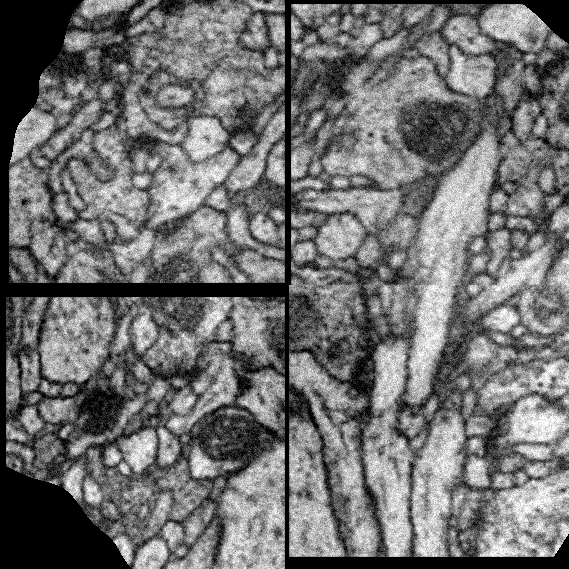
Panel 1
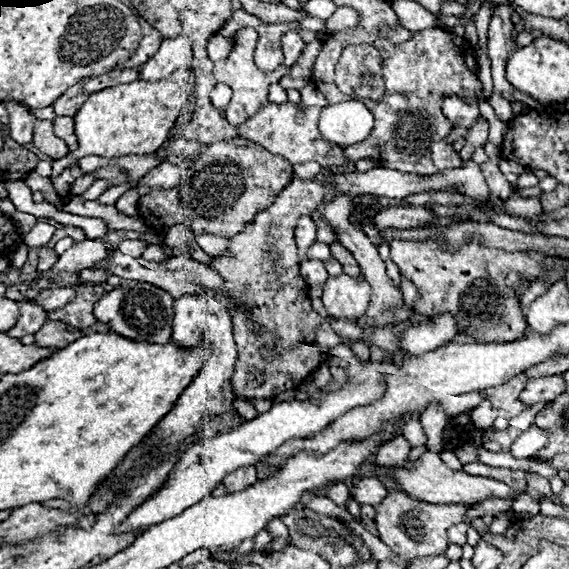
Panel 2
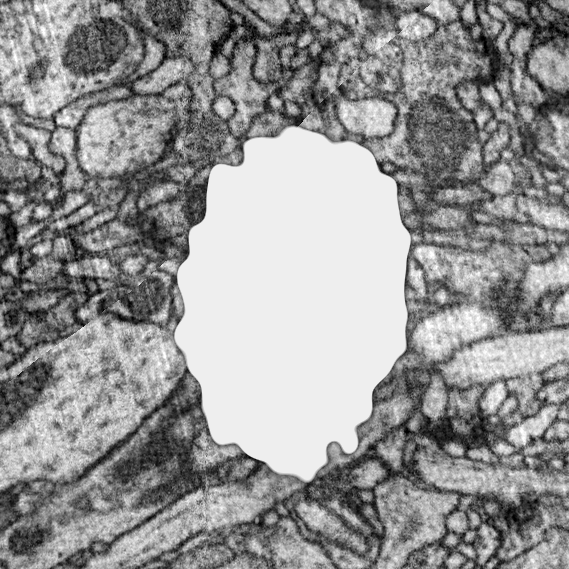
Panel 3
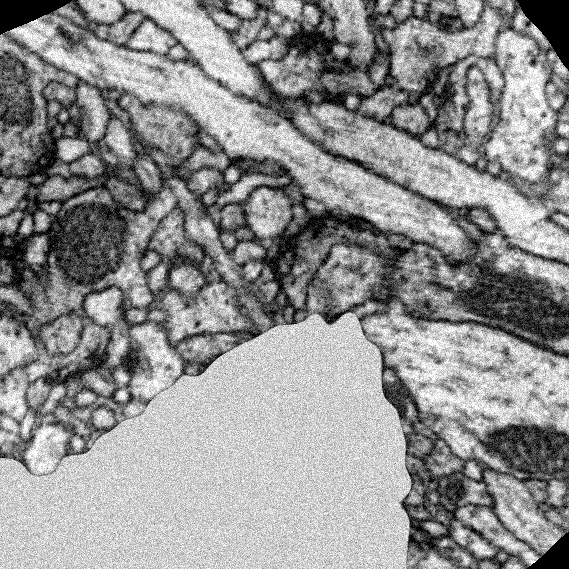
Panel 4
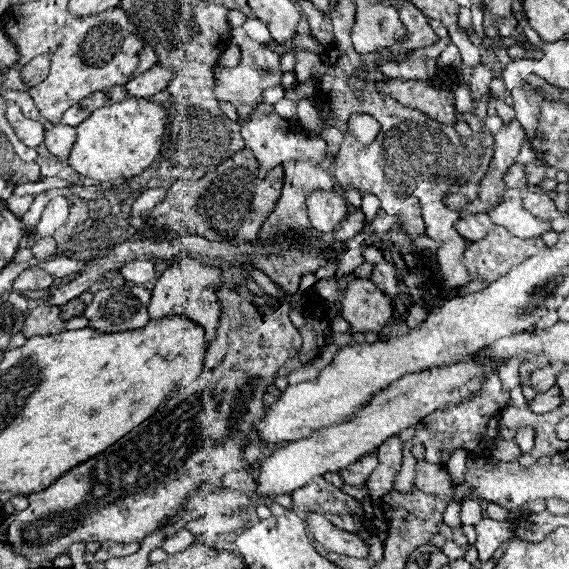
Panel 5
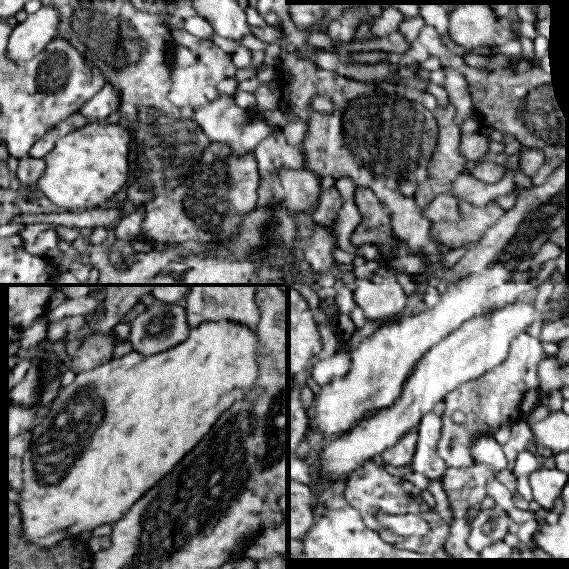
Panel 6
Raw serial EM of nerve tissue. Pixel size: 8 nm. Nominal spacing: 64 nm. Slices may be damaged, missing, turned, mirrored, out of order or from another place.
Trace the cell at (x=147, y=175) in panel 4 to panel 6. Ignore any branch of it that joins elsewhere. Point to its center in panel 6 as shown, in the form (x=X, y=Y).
(x=443, y=208)

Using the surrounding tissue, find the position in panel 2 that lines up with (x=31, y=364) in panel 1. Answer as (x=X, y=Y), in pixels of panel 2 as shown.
(x=75, y=100)

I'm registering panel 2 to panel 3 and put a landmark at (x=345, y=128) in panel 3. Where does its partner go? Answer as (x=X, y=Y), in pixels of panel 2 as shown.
(x=324, y=132)

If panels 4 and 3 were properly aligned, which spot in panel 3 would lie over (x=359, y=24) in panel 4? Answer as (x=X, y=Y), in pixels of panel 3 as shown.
(x=468, y=485)

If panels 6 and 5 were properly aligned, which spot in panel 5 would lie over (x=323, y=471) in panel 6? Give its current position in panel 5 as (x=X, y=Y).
(x=274, y=474)

